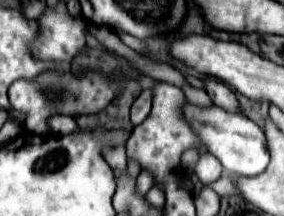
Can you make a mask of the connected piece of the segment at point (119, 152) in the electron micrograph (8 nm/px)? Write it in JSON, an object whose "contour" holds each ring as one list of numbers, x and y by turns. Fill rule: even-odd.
{"contour":[[118,144,118,146,114,146,112,150,104,152,104,158,108,160,108,164,110,164,114,172,115,180,117,181,118,176,127,169,127,157,124,144]]}

